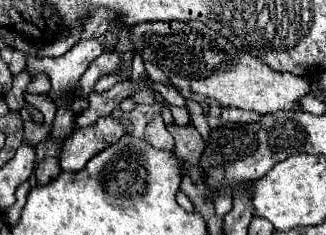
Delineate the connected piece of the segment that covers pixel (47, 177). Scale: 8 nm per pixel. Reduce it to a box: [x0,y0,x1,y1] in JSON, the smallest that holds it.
[35,158,61,184]

